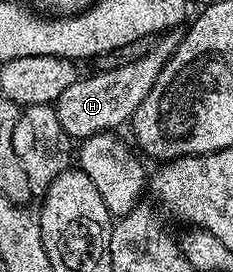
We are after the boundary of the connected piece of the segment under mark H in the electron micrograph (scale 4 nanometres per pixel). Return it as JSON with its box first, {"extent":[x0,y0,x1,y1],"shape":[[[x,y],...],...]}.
{"extent":[56,30,182,141],"shape":[[[167,30],[157,40],[159,43],[155,42],[150,50],[136,61],[128,61],[116,69],[94,71],[89,73],[90,75],[83,74],[68,89],[64,89],[56,102],[59,123],[63,127],[64,135],[69,136],[71,140],[81,141],[90,135],[99,135],[101,131],[113,132],[118,129],[114,127],[120,126],[121,123],[129,124],[144,97],[148,97],[148,89],[156,85],[156,77],[160,77],[164,65],[180,45],[182,37],[181,30]]]}

